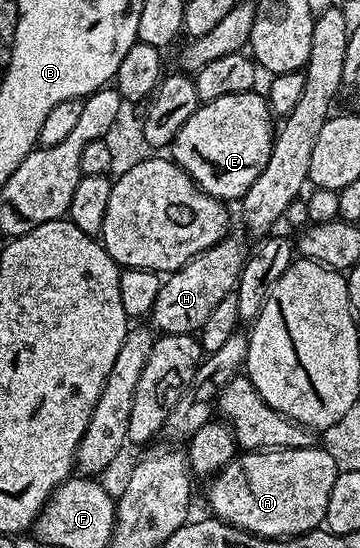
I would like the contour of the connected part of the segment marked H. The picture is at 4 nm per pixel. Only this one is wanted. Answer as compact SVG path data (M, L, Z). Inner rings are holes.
M228 231L212 248L197 254L188 264L170 273L160 283L157 302L149 313L150 327L156 333L186 336L198 333L205 326L209 314L213 314L217 302L234 293L235 286L239 283L239 271L249 255L248 237L240 232Z

